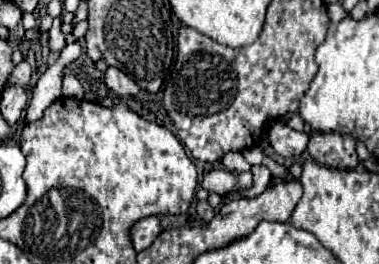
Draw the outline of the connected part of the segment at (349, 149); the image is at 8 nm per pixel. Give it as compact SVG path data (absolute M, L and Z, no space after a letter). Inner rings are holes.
M319 132L309 138L307 146L311 158L323 166L353 170L359 166L359 156L355 152L355 138L339 132Z

